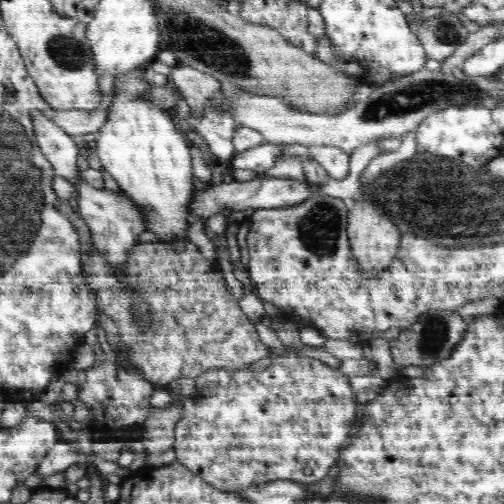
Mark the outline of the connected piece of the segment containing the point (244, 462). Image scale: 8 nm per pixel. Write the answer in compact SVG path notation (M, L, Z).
M286 349L281 355L272 356L272 364L264 369L254 371L249 368L230 372L224 369L208 370L200 376L194 378L195 393L184 398L181 408L180 420L175 424L175 442L173 444L176 458L191 470L194 474L206 480L214 489L220 491L236 491L238 489L248 489L252 485L262 485L268 481L278 479L293 480L305 485L315 485L326 475L330 474L335 467L336 460L340 458L340 450L349 444L349 440L354 436L354 431L359 420L361 406L356 401L355 392L350 385L349 378L338 369L338 367L328 366L317 358L310 358L294 349Z

